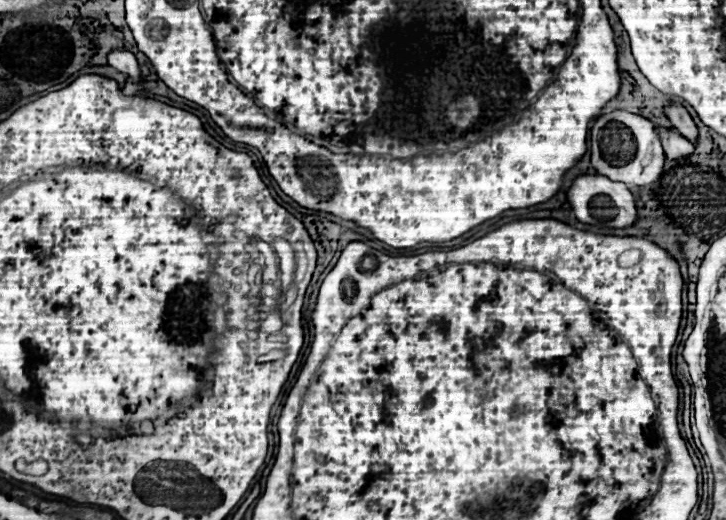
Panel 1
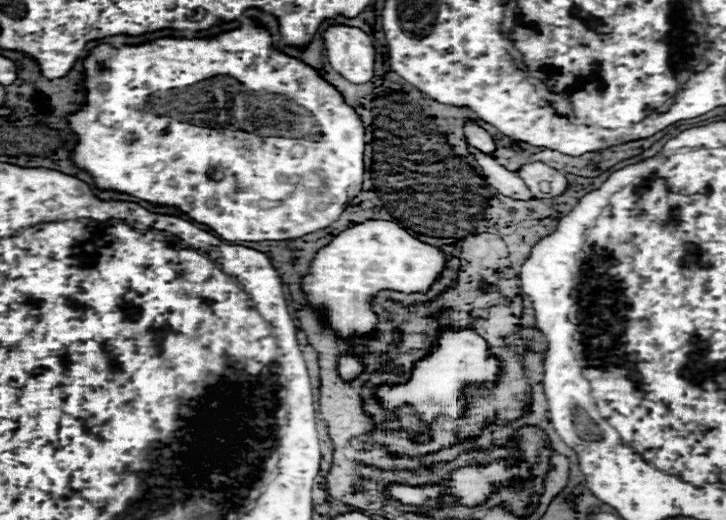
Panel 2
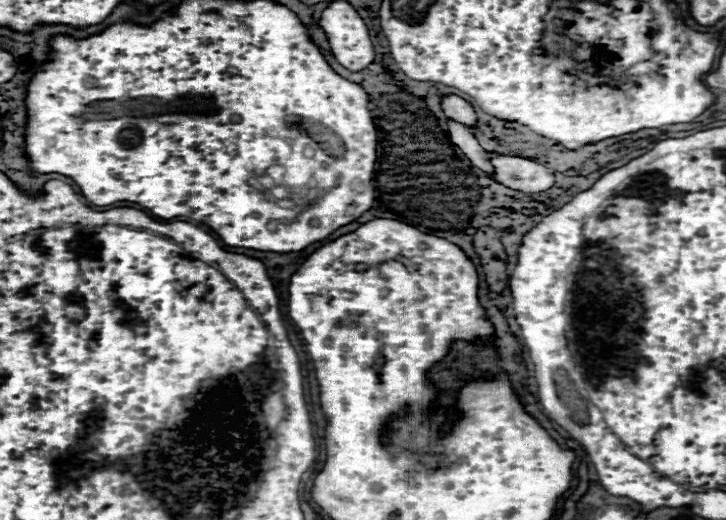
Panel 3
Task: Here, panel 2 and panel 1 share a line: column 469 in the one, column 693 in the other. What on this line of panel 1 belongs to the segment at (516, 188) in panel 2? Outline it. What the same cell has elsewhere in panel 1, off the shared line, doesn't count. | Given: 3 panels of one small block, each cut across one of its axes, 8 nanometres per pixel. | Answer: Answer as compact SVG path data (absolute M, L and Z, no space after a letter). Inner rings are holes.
M656 126L656 130L658 130L658 138L662 142L666 158L680 160L680 158L686 158L688 154L694 152L694 144L688 142L686 138L682 138L682 134L678 134L674 128Z

